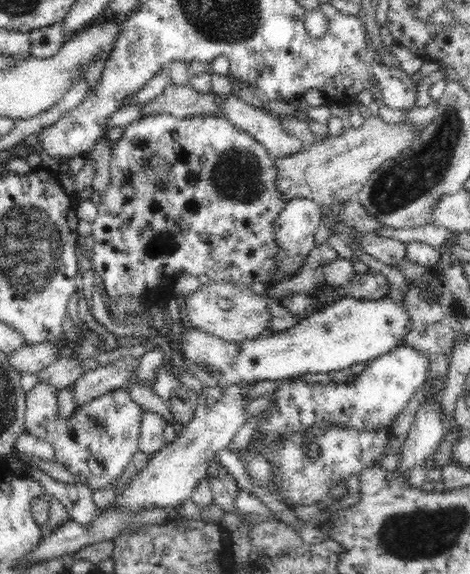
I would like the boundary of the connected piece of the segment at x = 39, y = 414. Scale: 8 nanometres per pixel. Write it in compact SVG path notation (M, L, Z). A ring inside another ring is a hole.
M38 381L34 388L27 392L25 430L44 442L50 442L55 452L55 461L74 473L78 484L86 485L92 490L104 489L122 476L132 456L139 451L142 407L132 400L128 389L119 388L102 393L102 396L76 407L71 416L64 419L58 413L58 393L58 389L42 381Z

